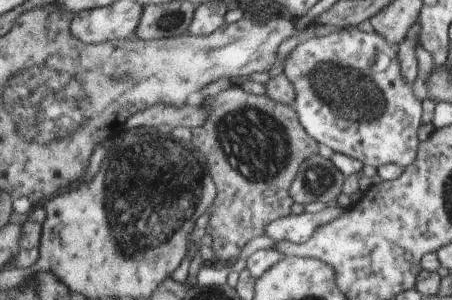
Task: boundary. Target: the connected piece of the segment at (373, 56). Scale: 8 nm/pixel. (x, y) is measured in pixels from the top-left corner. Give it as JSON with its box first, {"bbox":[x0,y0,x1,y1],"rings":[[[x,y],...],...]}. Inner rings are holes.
{"bbox":[284,27,423,168],"rings":[[[350,27],[301,39],[285,62],[284,72],[296,86],[294,106],[301,122],[318,143],[375,168],[387,164],[405,168],[415,162],[416,149],[419,149],[416,129],[423,117],[422,103],[414,97],[412,87],[402,77],[398,53],[380,34]]]}

